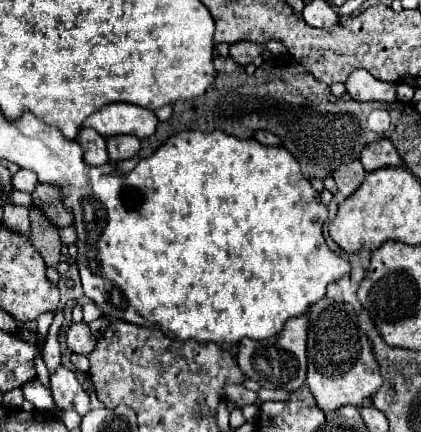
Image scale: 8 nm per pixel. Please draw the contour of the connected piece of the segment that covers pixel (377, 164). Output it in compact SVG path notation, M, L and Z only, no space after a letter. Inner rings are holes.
M387 137L379 139L377 143L373 141L373 145L367 145L361 151L359 161L365 167L365 171L375 171L375 169L381 169L381 167L387 167L387 165L393 165L393 167L403 165L397 149L393 147L393 143L387 141Z

